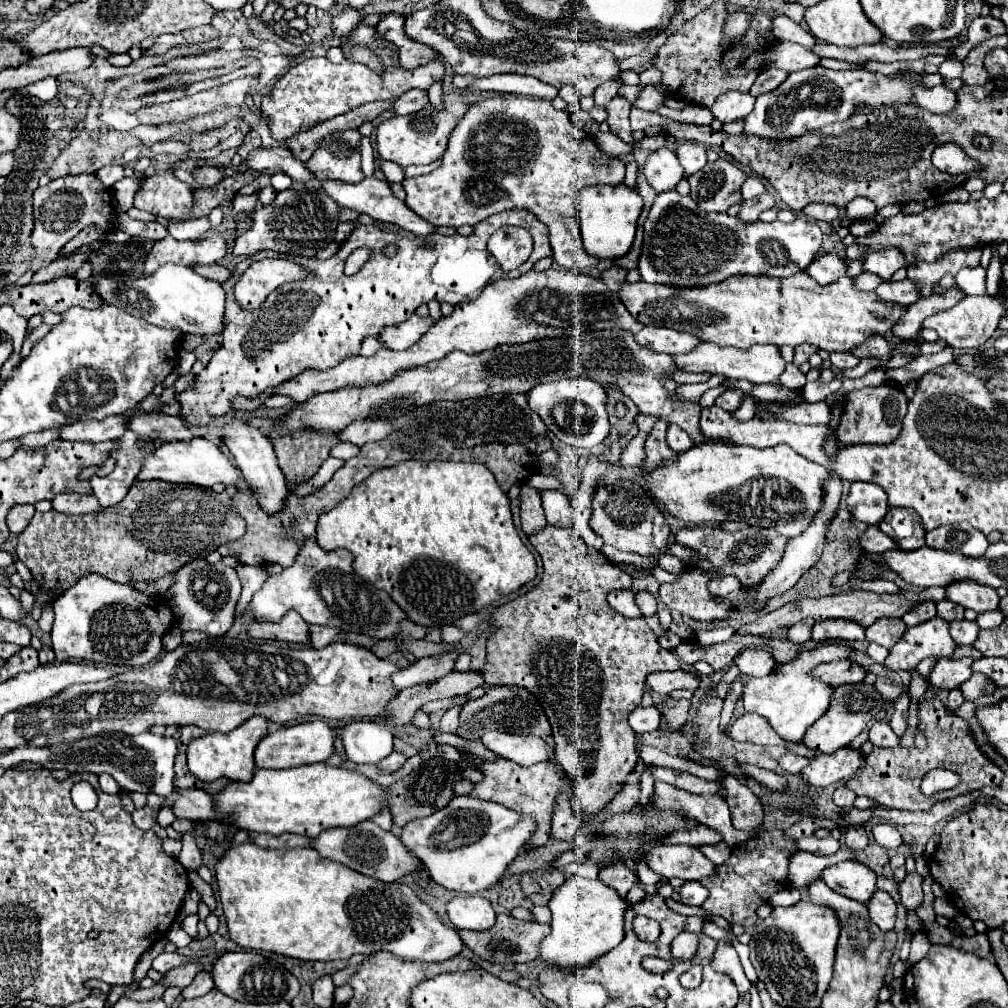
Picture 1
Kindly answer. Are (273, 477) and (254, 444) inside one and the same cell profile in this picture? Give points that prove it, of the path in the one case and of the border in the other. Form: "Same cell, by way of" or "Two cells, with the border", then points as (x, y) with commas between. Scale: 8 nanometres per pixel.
Same cell, by way of (264, 460)

